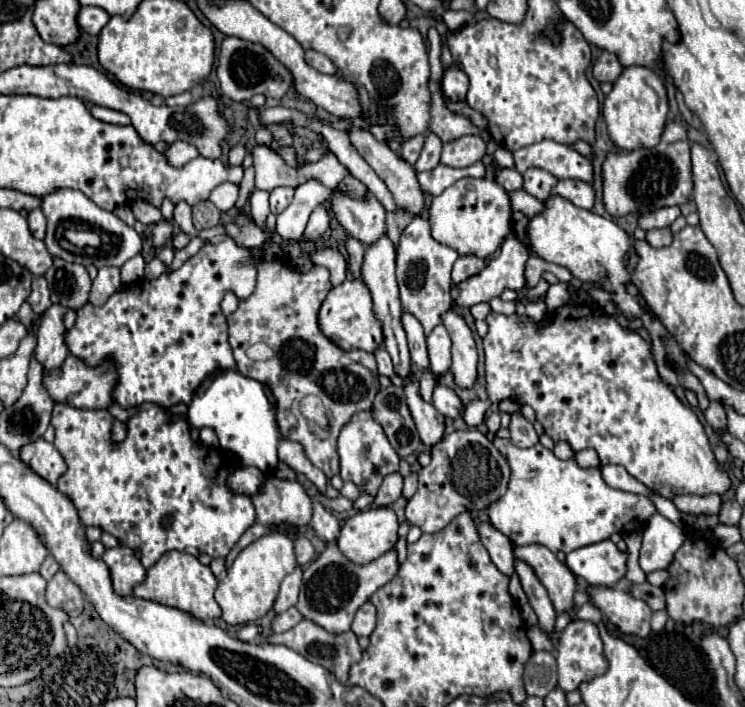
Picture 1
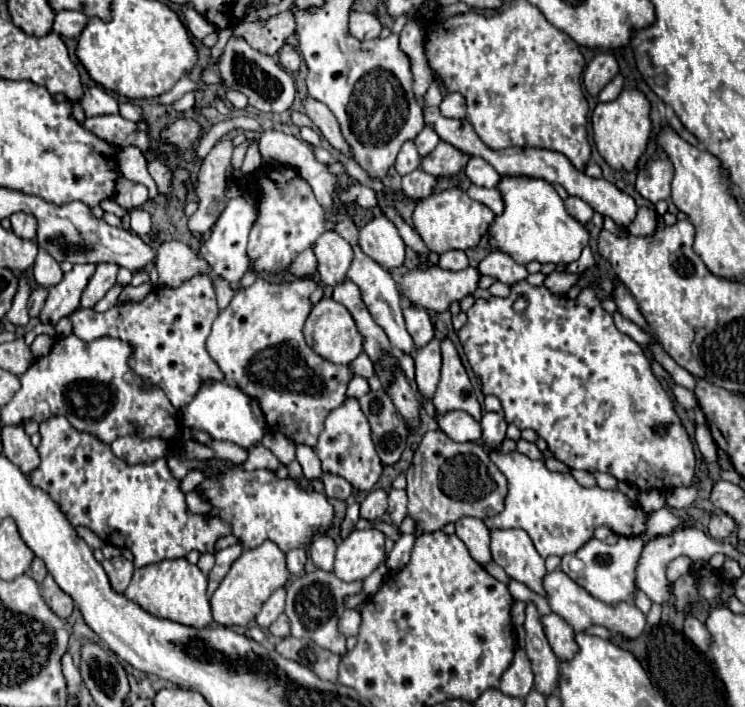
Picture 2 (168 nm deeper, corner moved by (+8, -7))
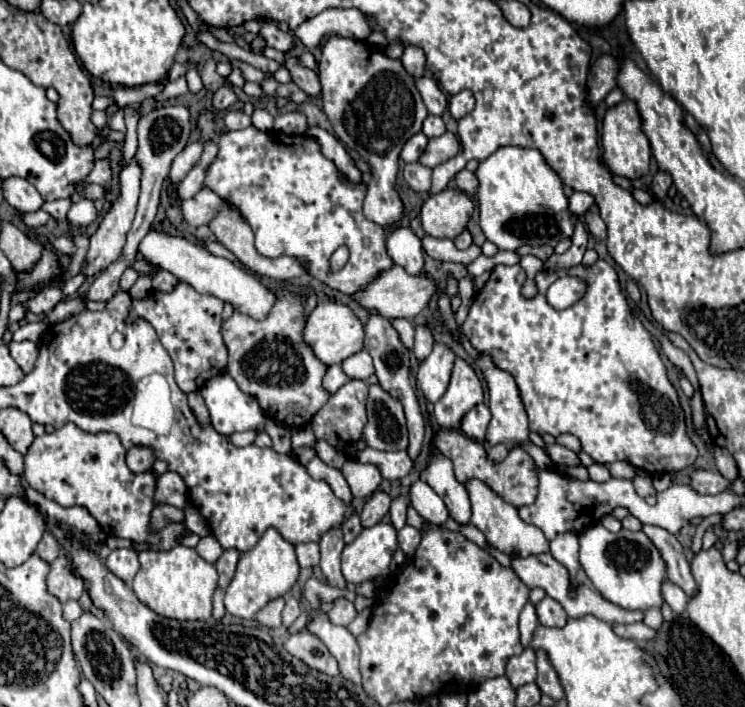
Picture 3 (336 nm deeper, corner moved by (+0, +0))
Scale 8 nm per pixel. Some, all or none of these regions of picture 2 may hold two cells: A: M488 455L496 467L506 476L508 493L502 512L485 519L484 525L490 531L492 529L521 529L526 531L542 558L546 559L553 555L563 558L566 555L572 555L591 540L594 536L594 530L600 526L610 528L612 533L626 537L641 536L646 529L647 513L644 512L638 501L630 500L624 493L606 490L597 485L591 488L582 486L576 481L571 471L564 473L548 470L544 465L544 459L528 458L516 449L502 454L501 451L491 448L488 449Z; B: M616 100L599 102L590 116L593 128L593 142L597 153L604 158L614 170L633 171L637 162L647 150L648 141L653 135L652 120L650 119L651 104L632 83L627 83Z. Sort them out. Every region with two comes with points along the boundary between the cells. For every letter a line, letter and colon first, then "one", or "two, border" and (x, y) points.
A: one
B: one

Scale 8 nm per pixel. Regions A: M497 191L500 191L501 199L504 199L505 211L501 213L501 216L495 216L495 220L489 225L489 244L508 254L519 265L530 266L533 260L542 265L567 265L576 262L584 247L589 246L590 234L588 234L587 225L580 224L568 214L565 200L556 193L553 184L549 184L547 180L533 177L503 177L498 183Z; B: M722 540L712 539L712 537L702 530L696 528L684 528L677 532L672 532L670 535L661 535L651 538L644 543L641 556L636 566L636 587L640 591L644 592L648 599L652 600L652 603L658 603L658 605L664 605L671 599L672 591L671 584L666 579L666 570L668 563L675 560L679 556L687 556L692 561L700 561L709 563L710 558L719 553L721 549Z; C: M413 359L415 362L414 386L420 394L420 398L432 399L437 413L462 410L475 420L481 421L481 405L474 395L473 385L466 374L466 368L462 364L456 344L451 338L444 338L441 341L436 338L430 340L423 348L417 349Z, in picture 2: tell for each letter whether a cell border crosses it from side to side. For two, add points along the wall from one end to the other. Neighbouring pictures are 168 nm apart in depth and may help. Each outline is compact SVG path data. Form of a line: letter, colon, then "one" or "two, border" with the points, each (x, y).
A: one
B: one
C: two, border (440, 341), (440, 377), (431, 398)

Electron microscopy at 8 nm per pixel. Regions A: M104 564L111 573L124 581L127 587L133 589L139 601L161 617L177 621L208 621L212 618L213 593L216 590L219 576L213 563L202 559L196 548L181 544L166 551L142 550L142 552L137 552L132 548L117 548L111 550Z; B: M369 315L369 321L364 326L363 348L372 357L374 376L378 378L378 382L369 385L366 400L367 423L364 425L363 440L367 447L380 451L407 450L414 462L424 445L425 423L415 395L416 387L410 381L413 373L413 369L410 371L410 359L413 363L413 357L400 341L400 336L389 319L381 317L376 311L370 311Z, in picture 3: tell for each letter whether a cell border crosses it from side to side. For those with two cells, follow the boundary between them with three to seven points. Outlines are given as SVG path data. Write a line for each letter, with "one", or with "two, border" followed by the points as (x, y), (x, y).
A: two, border (138, 552), (139, 568), (132, 579), (131, 586)
B: two, border (377, 384), (389, 392), (403, 408), (408, 434), (407, 449)

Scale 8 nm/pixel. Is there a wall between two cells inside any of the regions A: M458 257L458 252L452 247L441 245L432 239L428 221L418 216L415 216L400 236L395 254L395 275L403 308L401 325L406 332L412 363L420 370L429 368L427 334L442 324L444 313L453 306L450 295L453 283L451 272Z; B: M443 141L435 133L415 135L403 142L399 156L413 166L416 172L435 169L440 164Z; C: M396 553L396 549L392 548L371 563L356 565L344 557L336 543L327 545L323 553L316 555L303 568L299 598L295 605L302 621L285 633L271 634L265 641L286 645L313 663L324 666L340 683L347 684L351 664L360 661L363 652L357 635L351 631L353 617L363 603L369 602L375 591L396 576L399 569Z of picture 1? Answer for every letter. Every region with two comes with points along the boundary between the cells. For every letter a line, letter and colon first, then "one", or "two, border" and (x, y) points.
A: two, border (403, 310), (406, 309), (421, 324), (426, 334)
B: two, border (425, 136), (419, 156), (413, 165)
C: two, border (303, 619), (312, 620), (321, 628), (330, 632), (350, 631)

